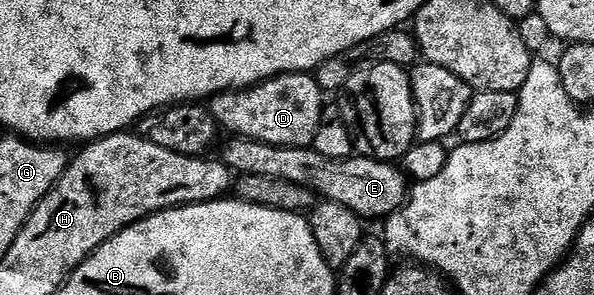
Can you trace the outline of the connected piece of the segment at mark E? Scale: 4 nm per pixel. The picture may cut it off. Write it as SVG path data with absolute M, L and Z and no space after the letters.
M233 137L225 146L220 146L219 159L234 174L268 175L271 179L283 179L287 183L299 183L307 187L318 198L334 201L362 219L391 216L396 209L405 204L410 192L411 181L396 164L387 161L376 161L373 157L354 155L347 161L332 161L319 155L312 147L275 147L271 143L259 143L246 137Z

